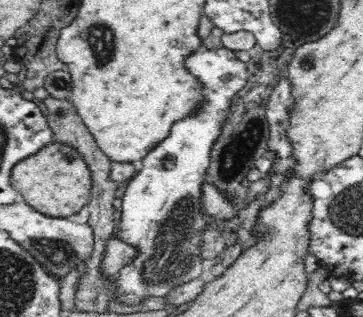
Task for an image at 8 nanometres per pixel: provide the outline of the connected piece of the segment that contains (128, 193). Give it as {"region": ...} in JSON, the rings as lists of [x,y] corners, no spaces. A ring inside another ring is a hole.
{"region":[[[227,48],[199,49],[184,59],[184,67],[196,78],[200,84],[199,95],[201,100],[195,105],[191,114],[184,116],[180,121],[172,123],[172,129],[164,141],[155,145],[140,161],[137,173],[127,184],[122,197],[121,222],[117,225],[118,234],[122,240],[138,248],[136,257],[128,265],[119,269],[116,279],[118,291],[116,300],[140,301],[140,297],[148,295],[163,295],[177,285],[192,281],[202,271],[201,255],[197,245],[200,243],[199,233],[209,222],[201,213],[200,196],[201,185],[206,177],[210,165],[210,149],[218,141],[222,133],[222,123],[226,121],[234,95],[248,83],[249,72],[247,63],[239,61],[234,53]]]}

